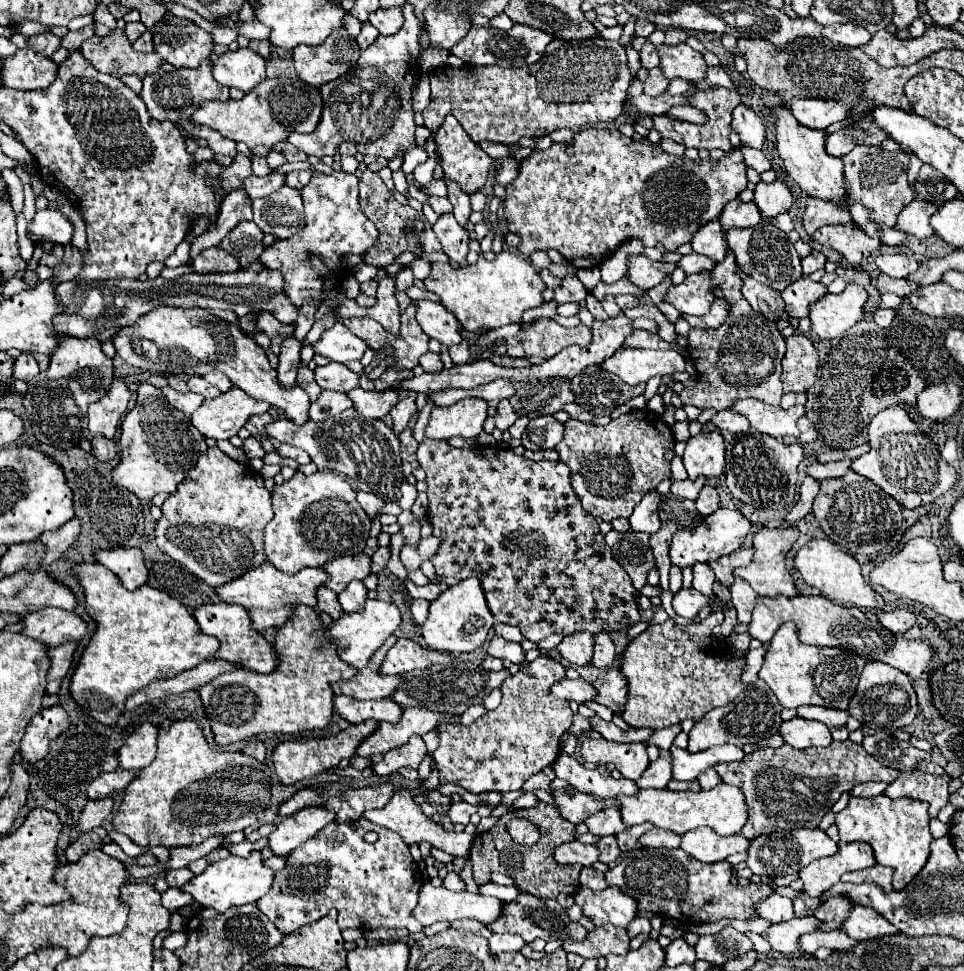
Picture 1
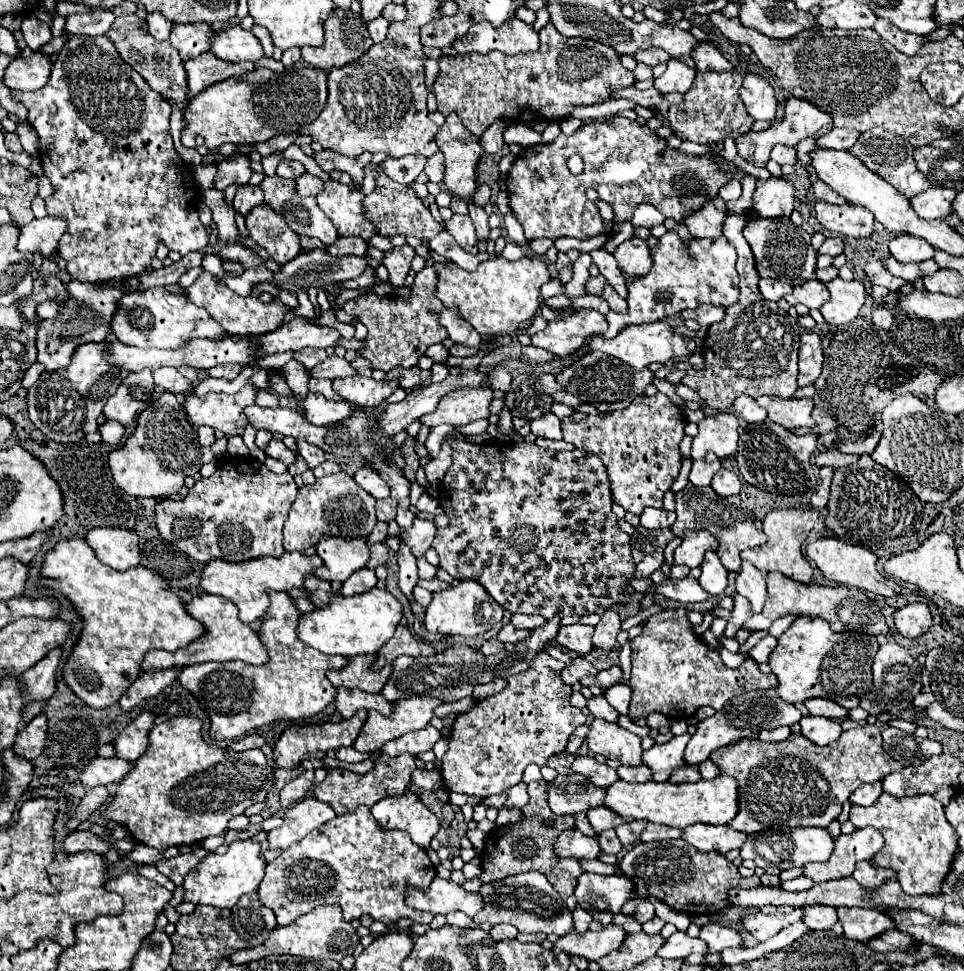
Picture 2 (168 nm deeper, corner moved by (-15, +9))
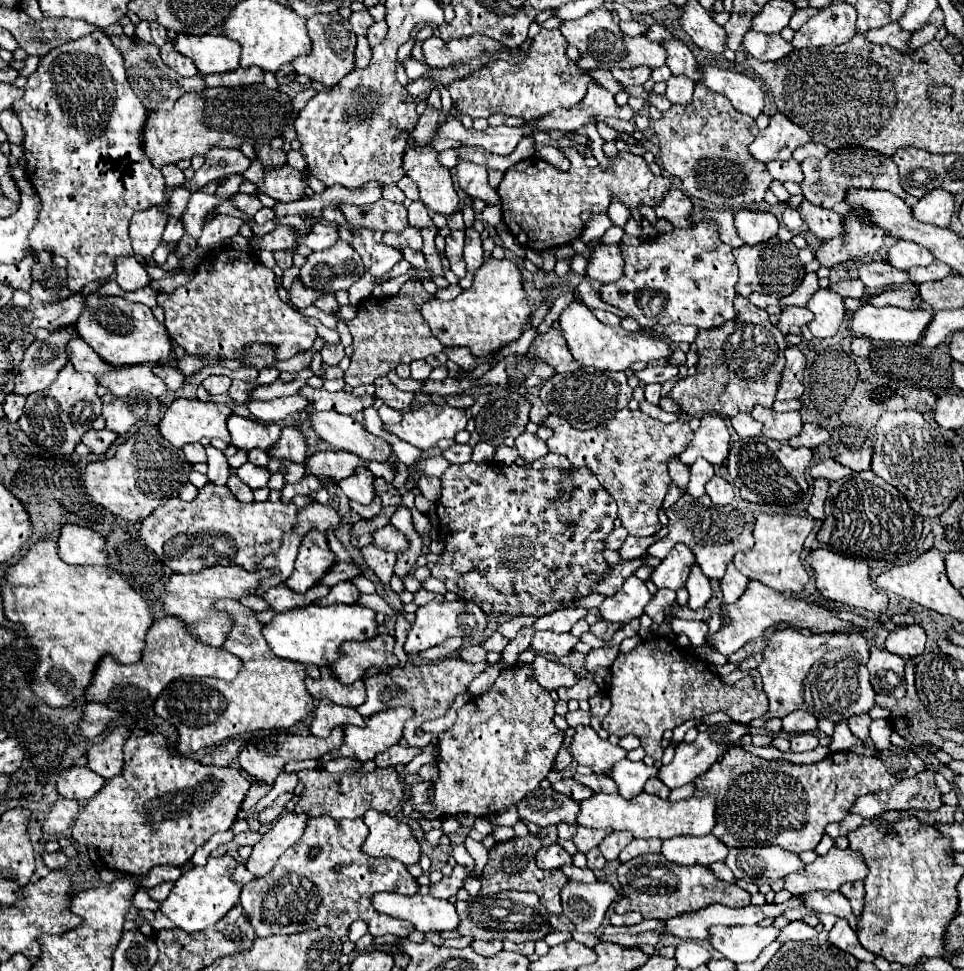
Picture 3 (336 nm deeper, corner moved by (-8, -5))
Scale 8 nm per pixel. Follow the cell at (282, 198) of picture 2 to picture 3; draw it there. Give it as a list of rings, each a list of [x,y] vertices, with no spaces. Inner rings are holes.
[[[238,192],[238,194],[234,194],[232,198],[234,198],[234,208],[246,212],[248,216],[254,216],[254,214],[262,208],[262,204],[260,204],[260,200],[256,198],[256,194],[240,194],[240,192]]]

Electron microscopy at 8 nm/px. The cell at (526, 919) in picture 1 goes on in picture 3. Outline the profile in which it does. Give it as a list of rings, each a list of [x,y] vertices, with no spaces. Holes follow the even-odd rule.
[[[500,892],[490,896],[476,896],[468,902],[456,902],[456,912],[460,914],[460,926],[456,932],[460,936],[472,936],[474,940],[512,940],[528,942],[540,940],[548,932],[548,918],[544,906],[532,892]]]

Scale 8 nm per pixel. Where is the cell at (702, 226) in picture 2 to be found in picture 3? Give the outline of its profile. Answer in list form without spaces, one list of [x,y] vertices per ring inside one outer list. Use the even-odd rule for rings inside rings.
[[[672,186],[668,194],[664,194],[664,202],[660,202],[660,206],[654,206],[656,216],[668,218],[676,228],[690,228],[686,220],[690,210],[692,210],[690,198],[684,196],[684,192],[678,190],[676,186]]]

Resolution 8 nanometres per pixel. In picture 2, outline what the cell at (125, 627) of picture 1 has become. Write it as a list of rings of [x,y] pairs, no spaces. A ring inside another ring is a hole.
[[[93,528],[85,540],[61,540],[49,550],[39,584],[63,592],[85,622],[81,638],[63,668],[65,682],[85,704],[109,708],[115,706],[123,690],[141,676],[141,664],[149,650],[175,652],[199,640],[199,636],[205,636],[205,628],[185,610],[183,600],[161,576],[141,566],[139,536],[135,532],[123,528]]]

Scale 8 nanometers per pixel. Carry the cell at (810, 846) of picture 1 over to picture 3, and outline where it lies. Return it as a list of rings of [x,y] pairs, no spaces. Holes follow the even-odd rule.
[[[778,846],[730,848],[724,864],[734,872],[736,878],[752,882],[756,886],[772,884],[804,868],[798,854],[792,854]]]

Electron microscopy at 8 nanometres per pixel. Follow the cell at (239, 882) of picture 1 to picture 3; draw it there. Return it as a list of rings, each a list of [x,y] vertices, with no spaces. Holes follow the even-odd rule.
[[[210,856],[206,866],[194,866],[186,870],[180,876],[180,880],[174,882],[174,888],[170,890],[168,898],[160,902],[160,912],[186,932],[200,932],[208,926],[214,926],[222,916],[226,916],[228,910],[234,908],[234,904],[240,898],[242,886],[230,880],[234,866],[236,860],[232,856],[220,856],[220,858]]]

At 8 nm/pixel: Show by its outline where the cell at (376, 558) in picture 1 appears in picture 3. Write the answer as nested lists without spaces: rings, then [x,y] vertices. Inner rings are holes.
[[[336,562],[336,566],[332,566],[332,570],[328,570],[328,574],[324,574],[324,582],[326,586],[336,586],[338,582],[344,580],[352,580],[360,576],[360,568],[356,564],[350,562]]]

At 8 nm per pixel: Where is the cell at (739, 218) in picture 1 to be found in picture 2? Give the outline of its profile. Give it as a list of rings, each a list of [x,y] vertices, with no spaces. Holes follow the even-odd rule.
[[[755,210],[743,214],[729,214],[723,224],[723,236],[735,246],[739,260],[737,272],[741,278],[741,294],[737,304],[727,308],[727,316],[713,324],[707,330],[707,338],[703,342],[705,354],[705,372],[699,372],[691,378],[683,378],[681,384],[693,388],[709,408],[727,410],[733,400],[741,394],[751,398],[771,394],[779,398],[793,398],[797,392],[797,348],[801,328],[797,320],[793,320],[785,310],[779,308],[777,302],[763,300],[757,282],[759,274],[755,272],[755,258],[751,256],[751,248],[743,236],[745,224],[755,216]]]

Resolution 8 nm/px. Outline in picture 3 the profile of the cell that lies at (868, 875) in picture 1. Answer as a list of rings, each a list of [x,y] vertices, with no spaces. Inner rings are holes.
[[[862,882],[844,884],[844,886],[840,886],[840,892],[850,900],[852,912],[854,912],[856,918],[858,918],[858,916],[862,914],[862,908],[864,908],[864,886],[862,886]]]

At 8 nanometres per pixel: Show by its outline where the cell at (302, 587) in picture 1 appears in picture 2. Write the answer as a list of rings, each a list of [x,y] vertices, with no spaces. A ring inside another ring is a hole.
[[[283,552],[279,558],[273,556],[261,556],[247,562],[231,564],[223,560],[211,560],[205,566],[205,572],[201,576],[201,588],[209,594],[219,594],[229,600],[233,600],[239,608],[239,618],[245,624],[251,624],[267,612],[269,604],[269,590],[291,590],[291,588],[303,588],[305,576],[313,574],[315,568],[321,568],[323,560],[319,556],[303,556],[301,552]]]

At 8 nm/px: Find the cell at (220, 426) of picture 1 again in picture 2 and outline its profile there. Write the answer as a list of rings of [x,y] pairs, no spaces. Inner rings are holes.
[[[253,384],[245,386],[237,394],[215,394],[209,392],[207,396],[187,396],[185,398],[185,412],[193,426],[211,426],[215,430],[225,432],[225,436],[243,434],[247,426],[247,416],[243,410],[255,404],[259,388]]]

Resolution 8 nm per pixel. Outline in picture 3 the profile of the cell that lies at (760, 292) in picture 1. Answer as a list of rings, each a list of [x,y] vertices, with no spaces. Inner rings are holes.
[[[751,294],[750,298],[748,298],[752,304],[756,304],[758,308],[766,308],[766,306],[770,305],[779,305],[779,300],[772,296],[771,294]]]

